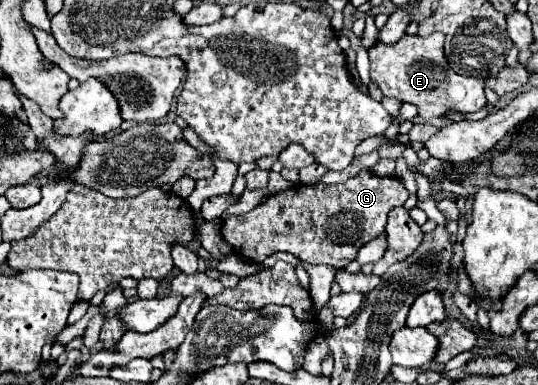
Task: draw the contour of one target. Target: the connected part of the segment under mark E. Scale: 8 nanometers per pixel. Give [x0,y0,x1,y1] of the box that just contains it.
[370,33,486,121]

